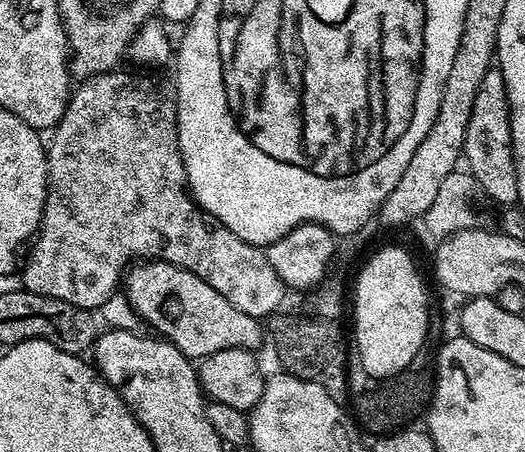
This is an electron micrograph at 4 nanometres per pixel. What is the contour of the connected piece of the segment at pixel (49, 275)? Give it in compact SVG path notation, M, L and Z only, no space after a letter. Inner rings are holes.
M123 69L83 78L73 88L64 117L53 128L46 149L50 185L42 210L42 225L29 244L30 256L20 267L25 290L68 301L68 305L97 312L115 295L114 278L135 261L171 263L196 273L216 293L228 297L236 309L259 321L273 316L285 301L288 288L272 269L263 248L252 245L216 217L205 214L188 190L186 170L178 144L178 100L173 86L150 75L129 75Z

